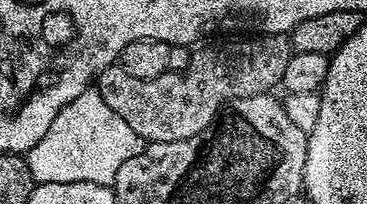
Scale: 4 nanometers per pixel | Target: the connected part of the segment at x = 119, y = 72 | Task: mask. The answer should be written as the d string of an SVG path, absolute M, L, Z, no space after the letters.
M264 32L240 37L243 38L200 46L194 50L187 68L177 72L169 70L155 77L137 77L125 66L114 63L100 73L95 82L96 88L107 107L115 110L144 142L182 141L212 128L221 110L235 98L249 98L251 95L272 92L281 85L283 73L293 54L289 34Z

